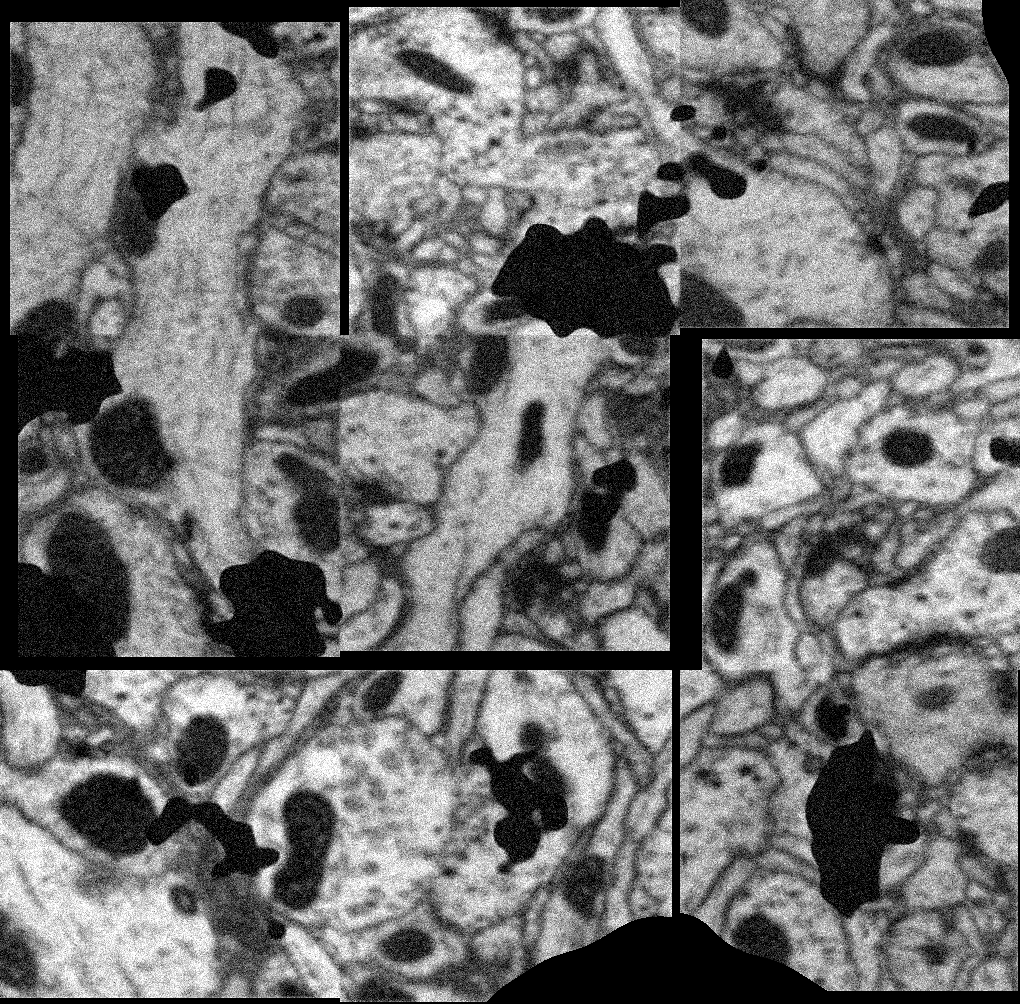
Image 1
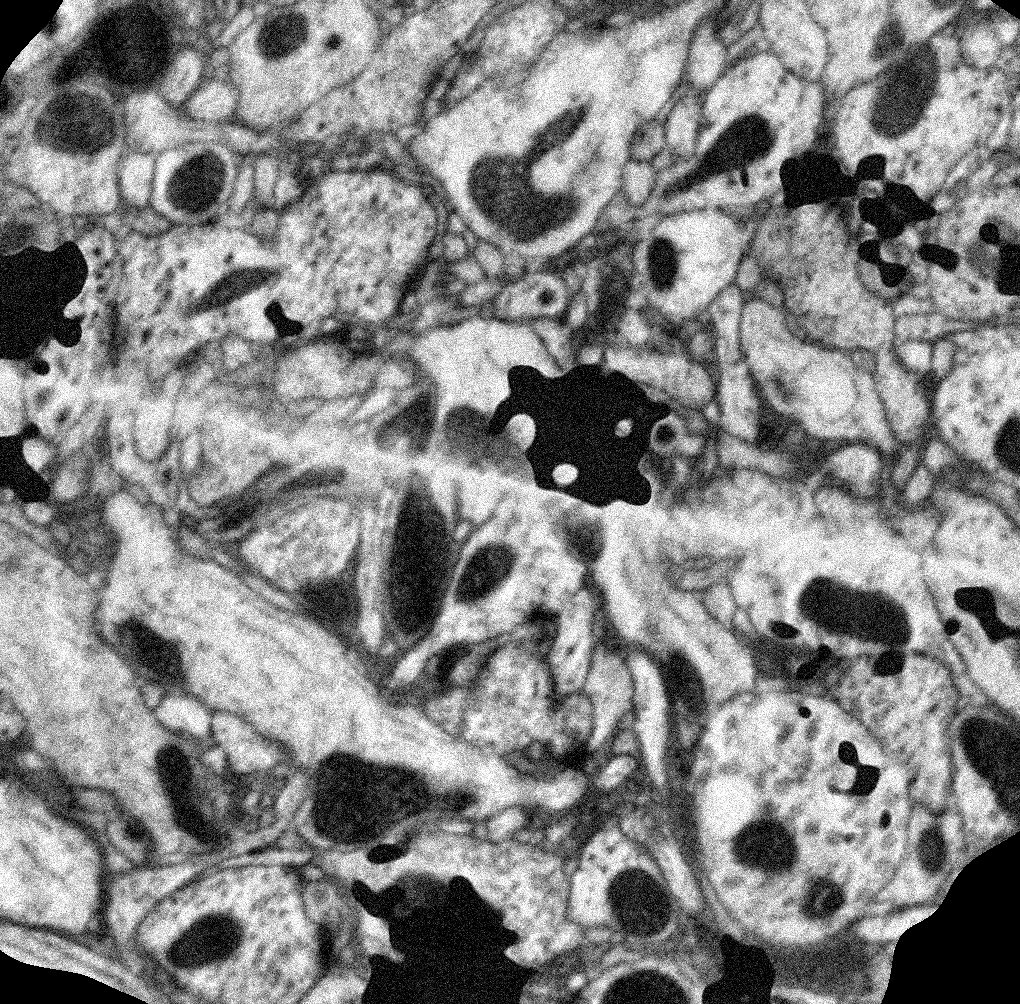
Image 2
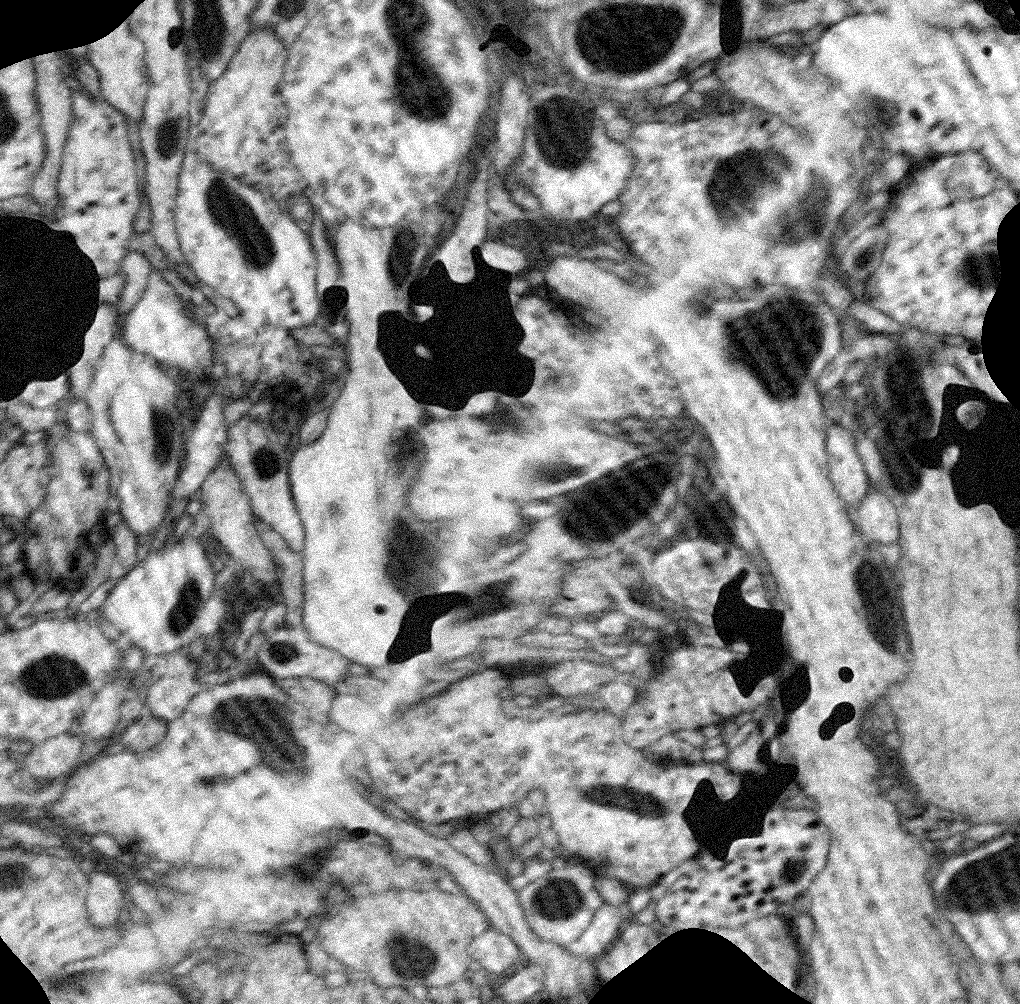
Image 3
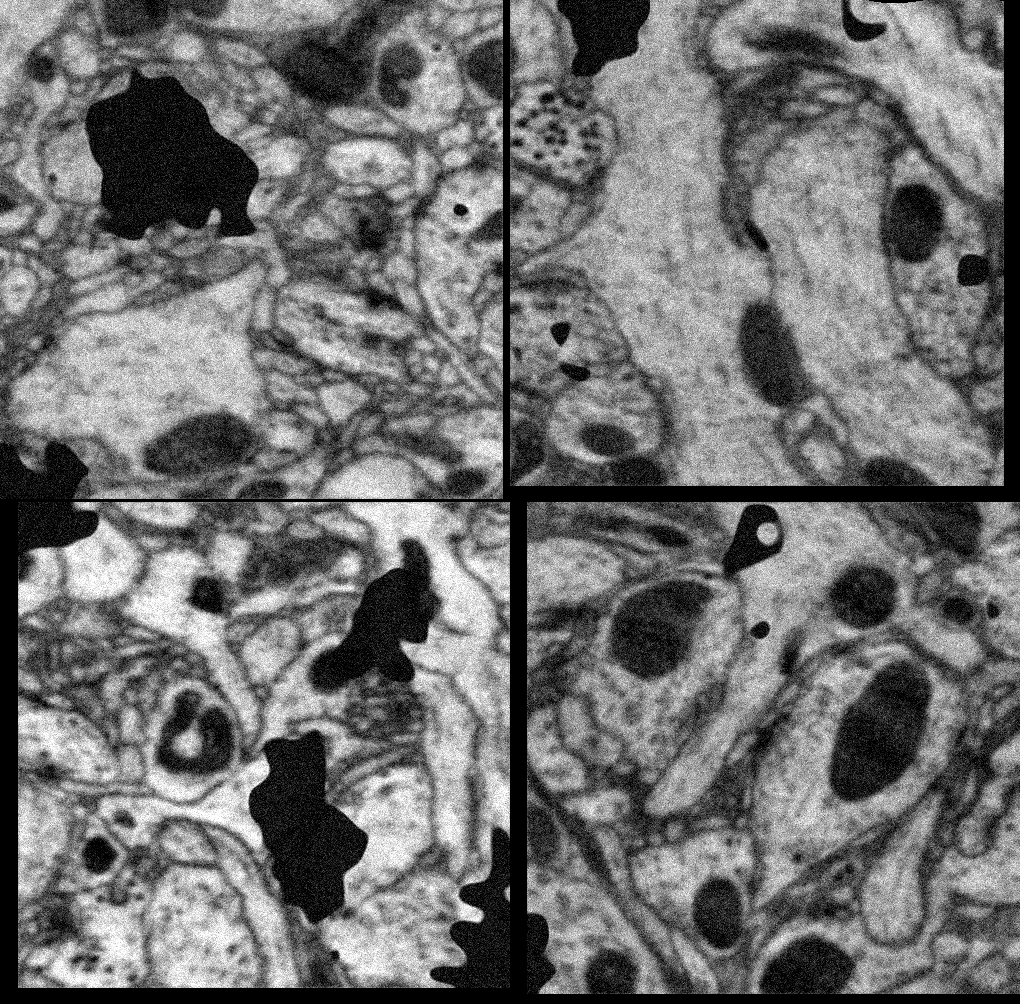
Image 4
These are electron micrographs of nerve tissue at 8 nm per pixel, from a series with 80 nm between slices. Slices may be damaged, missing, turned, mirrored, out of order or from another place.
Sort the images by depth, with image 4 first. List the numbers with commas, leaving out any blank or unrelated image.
4, 1, 3, 2

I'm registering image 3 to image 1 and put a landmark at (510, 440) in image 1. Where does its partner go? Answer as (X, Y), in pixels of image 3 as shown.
(355, 508)

